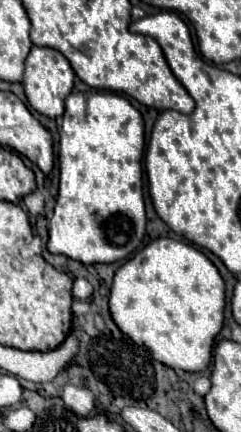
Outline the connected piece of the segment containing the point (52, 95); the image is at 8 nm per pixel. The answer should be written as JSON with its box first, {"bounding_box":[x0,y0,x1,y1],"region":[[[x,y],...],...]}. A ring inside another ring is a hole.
{"bounding_box":[23,47,75,119],"region":[[[33,47],[29,51],[29,57],[25,59],[25,77],[23,77],[23,89],[27,95],[29,105],[51,117],[57,119],[63,115],[63,107],[65,107],[65,97],[71,93],[73,89],[73,81],[75,81],[75,71],[71,69],[69,61],[57,51],[57,49],[49,49],[49,47]]]}

